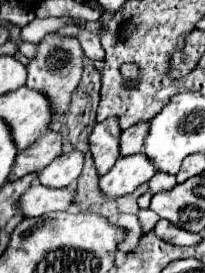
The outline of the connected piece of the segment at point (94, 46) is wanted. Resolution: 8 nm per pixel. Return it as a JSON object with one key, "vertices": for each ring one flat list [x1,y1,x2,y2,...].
{"vertices":[[75,23,75,25,79,27,79,35,77,35,77,39,79,39,81,47,83,47,83,53,85,53,89,59,101,61,101,59,105,57,105,51,103,51,103,47,101,47,99,33,85,29,85,25,81,25,81,23]]}

